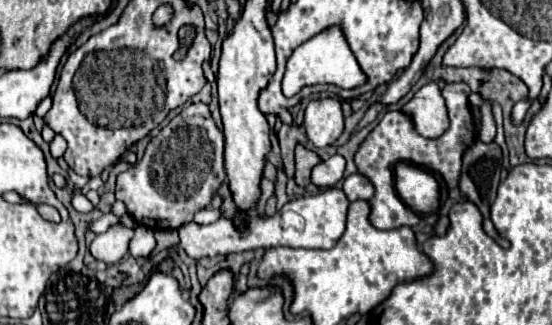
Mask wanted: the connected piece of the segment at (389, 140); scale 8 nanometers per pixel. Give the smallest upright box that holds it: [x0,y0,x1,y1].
[354,82,476,230]

